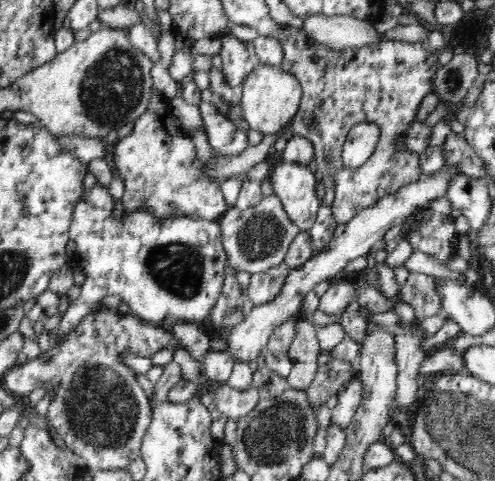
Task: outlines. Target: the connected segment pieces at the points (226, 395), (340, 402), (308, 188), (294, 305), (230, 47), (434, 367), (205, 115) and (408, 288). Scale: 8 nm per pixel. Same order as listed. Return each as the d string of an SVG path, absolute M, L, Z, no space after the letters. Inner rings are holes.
M221 385L214 391L214 404L224 420L238 422L244 418L262 398L255 386L248 390L234 390L230 385Z
M355 375L331 404L331 422L333 424L346 428L351 423L356 409L361 405L362 391L362 381Z
M282 163L268 177L290 221L299 231L309 232L316 223L321 203L314 187L314 173L303 163Z
M445 164L441 170L404 185L395 194L380 199L375 206L362 210L348 222L339 224L329 246L310 258L302 267L292 269L286 278L285 286L272 302L254 306L248 312L248 316L232 328L226 340L226 350L232 351L230 356L235 362L249 363L252 359L257 359L267 349L267 343L275 328L286 320L294 318L296 310L302 308L302 301L310 289L314 289L322 281L339 276L340 272L344 272L348 262L368 255L372 246L378 243L390 228L404 223L411 214L427 209L436 199L446 196L445 188L448 187L449 176L454 173L459 174L458 168L454 165L448 167L448 164Z
M224 34L221 37L219 54L225 82L235 91L239 91L245 75L260 63L253 41L244 42L231 34Z
M449 345L435 348L424 357L419 368L419 376L423 380L436 377L445 371L465 372L465 364L461 353L450 348Z
M201 101L199 104L201 117L206 126L207 137L211 146L220 155L236 156L248 148L248 135L239 129L214 107L214 105Z
M410 272L398 296L412 306L415 318L424 320L441 314L442 297L438 293L438 286L436 278Z

